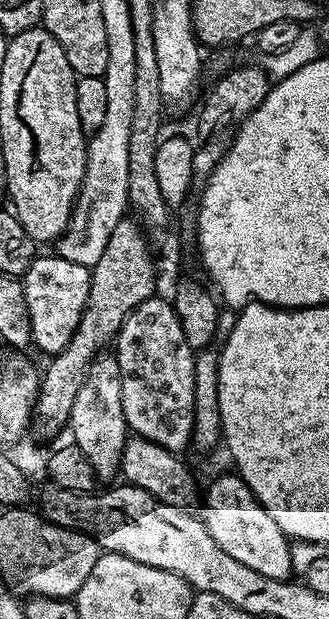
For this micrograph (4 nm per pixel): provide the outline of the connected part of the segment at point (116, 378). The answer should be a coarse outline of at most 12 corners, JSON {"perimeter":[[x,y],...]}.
{"perimeter":[[101,354],[74,398],[71,443],[101,481],[130,439],[115,355]]}

